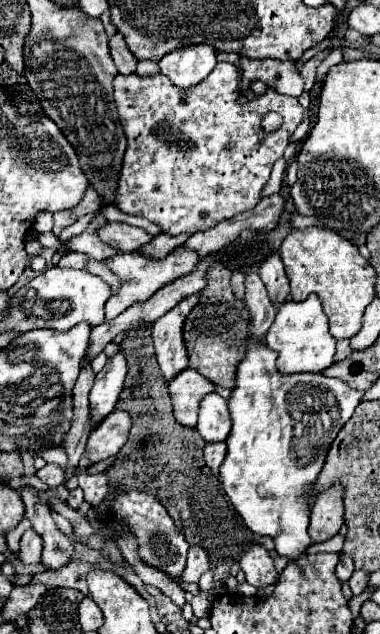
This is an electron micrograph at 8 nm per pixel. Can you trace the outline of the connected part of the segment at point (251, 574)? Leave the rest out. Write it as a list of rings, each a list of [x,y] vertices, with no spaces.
[[[253,544],[245,556],[241,558],[241,570],[247,576],[247,582],[251,586],[269,586],[277,580],[277,572],[273,566],[273,558],[269,556],[267,548],[263,544]]]

